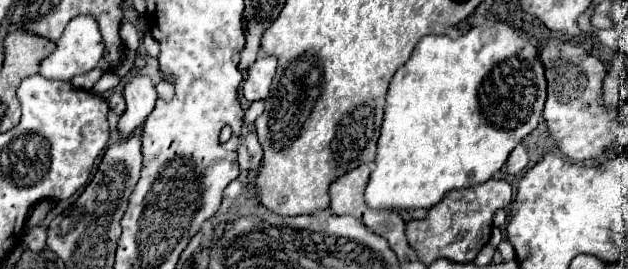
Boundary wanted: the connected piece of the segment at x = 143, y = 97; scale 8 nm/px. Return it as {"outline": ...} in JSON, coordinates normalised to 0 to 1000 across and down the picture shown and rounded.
{"outline":[[[213,279],[210,301],[201,309],[197,361],[201,361],[201,413],[188,450],[191,517],[204,517],[226,472],[226,457],[242,420],[245,383],[252,368],[242,301],[229,279]]]}

